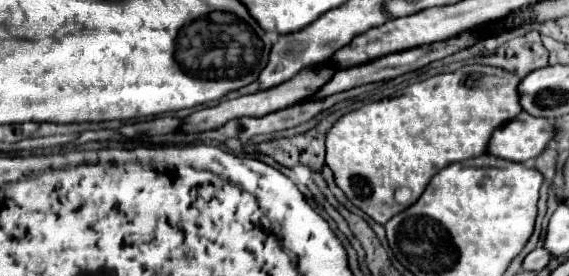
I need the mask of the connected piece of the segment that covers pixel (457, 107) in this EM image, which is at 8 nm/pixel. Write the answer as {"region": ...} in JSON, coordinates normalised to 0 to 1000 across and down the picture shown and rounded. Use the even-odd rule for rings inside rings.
{"region":[[[840,232],[731,297],[717,312],[717,333],[707,348],[654,370],[633,399],[605,413],[576,478],[573,594],[583,609],[591,667],[608,717],[664,812],[678,812],[689,783],[710,768],[742,710],[770,616],[854,551],[865,478],[917,406],[917,384],[910,377],[910,304],[914,283],[907,268]],[[872,283],[886,290],[886,304],[872,304]]]}

